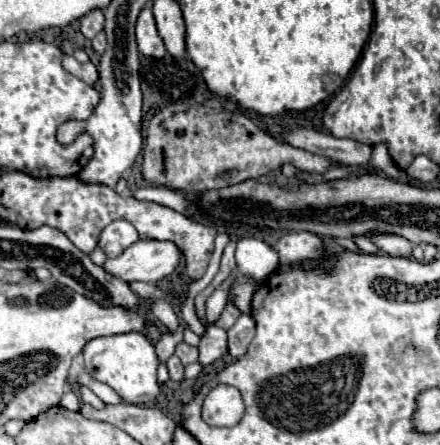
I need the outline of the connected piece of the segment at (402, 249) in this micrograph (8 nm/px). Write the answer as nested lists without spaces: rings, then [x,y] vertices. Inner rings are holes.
[[[374,233],[368,235],[384,253],[396,255],[396,257],[412,257],[412,243],[400,235],[382,235]]]

